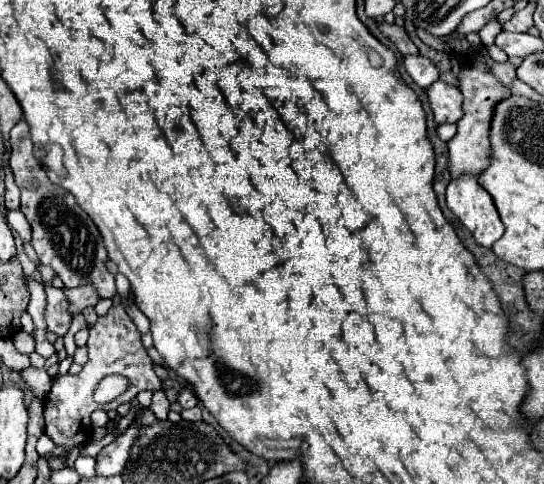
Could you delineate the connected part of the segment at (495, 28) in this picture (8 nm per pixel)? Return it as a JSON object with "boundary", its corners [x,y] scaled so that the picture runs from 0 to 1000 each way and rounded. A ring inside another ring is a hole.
{"boundary":[[[914,37],[903,39],[882,64],[881,72],[890,95],[901,95],[908,91],[910,76],[923,64],[923,56]]]}

